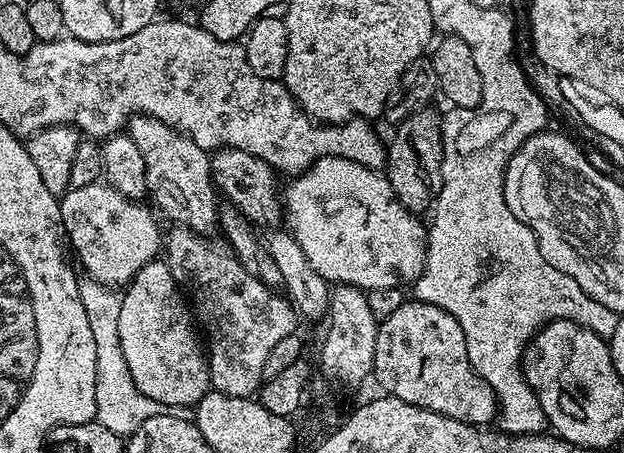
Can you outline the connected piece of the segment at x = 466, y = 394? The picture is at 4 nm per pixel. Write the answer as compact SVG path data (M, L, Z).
M403 301L402 306L396 308L396 312L392 312L392 316L379 321L372 378L386 389L383 391L391 398L399 398L408 404L416 404L440 416L466 422L469 426L489 427L500 414L494 390L475 372L468 360L464 332L456 316L444 312L444 308L436 308L427 302Z

